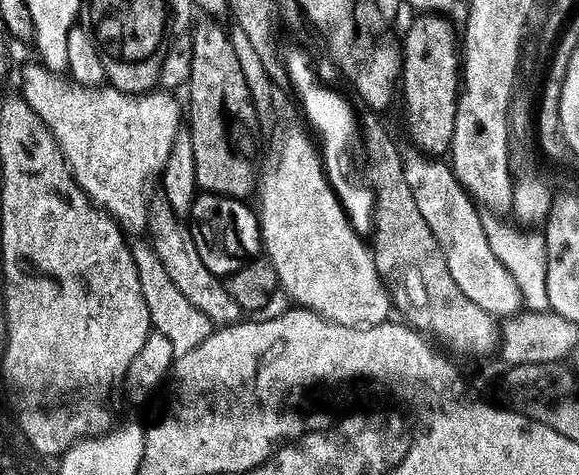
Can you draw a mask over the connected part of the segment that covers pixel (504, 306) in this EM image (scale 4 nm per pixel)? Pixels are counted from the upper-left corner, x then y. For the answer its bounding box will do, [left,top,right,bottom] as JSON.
[402,148,524,320]

